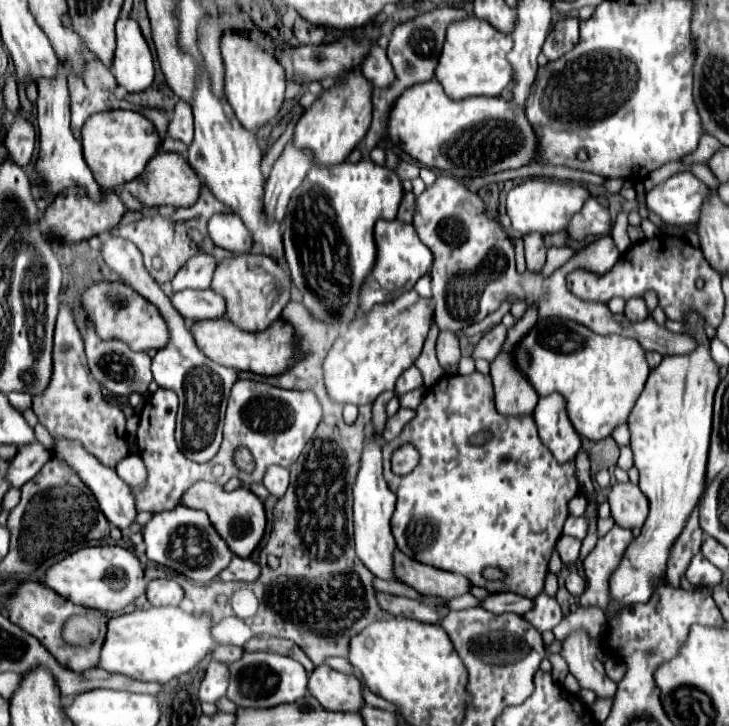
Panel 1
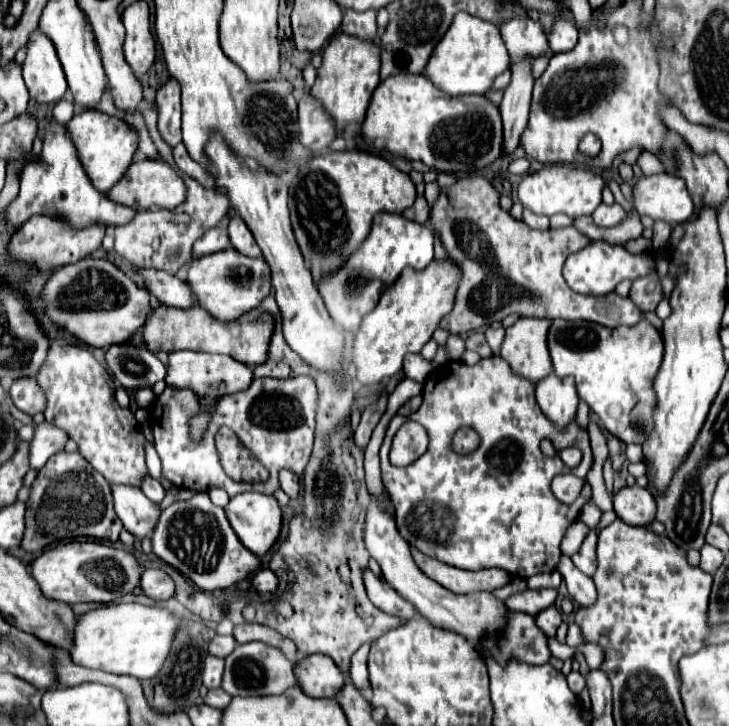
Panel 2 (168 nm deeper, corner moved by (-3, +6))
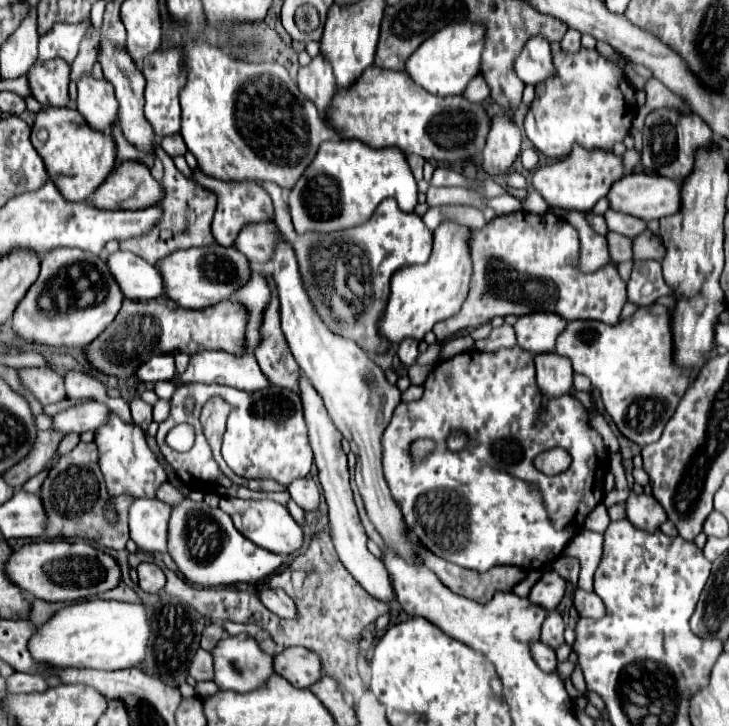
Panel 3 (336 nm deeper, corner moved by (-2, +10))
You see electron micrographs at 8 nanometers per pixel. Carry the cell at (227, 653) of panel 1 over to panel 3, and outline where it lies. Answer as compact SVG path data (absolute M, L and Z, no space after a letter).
M208 624L206 630L202 632L202 640L200 640L200 646L204 650L212 650L216 646L216 642L224 636L224 628L220 624Z

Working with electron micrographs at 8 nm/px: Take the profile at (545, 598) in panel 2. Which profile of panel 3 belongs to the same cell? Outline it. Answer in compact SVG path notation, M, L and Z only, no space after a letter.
M548 570L546 576L542 576L534 584L534 588L532 588L528 598L534 604L544 606L546 610L554 610L560 604L564 592L566 592L566 580L560 574L556 574L554 570Z

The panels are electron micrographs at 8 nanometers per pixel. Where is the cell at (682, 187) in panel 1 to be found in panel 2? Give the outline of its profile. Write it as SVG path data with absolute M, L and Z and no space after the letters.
M653 174L637 180L633 186L633 206L641 216L669 224L685 222L693 212L687 184L671 174Z

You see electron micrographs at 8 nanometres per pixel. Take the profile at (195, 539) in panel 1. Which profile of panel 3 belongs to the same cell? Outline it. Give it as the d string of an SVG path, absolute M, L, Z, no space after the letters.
M182 502L172 510L168 530L168 552L182 574L198 586L228 586L234 582L256 584L270 578L284 564L284 556L258 548L244 538L232 524L232 518L220 508L210 508L200 502Z

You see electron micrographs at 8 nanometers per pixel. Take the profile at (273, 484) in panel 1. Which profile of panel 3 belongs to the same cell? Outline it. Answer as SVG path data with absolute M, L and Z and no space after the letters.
M310 478L294 480L288 486L288 492L304 512L316 512L320 508L320 488L316 486L314 480Z

